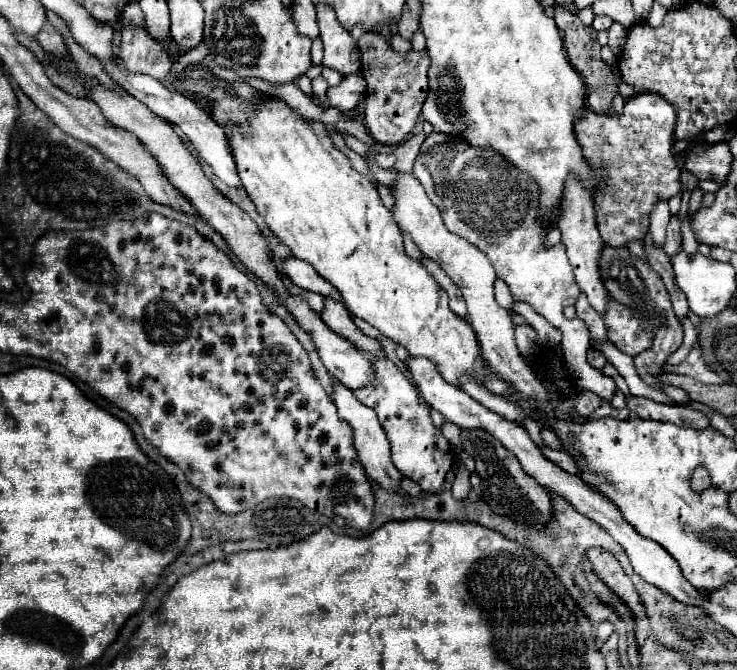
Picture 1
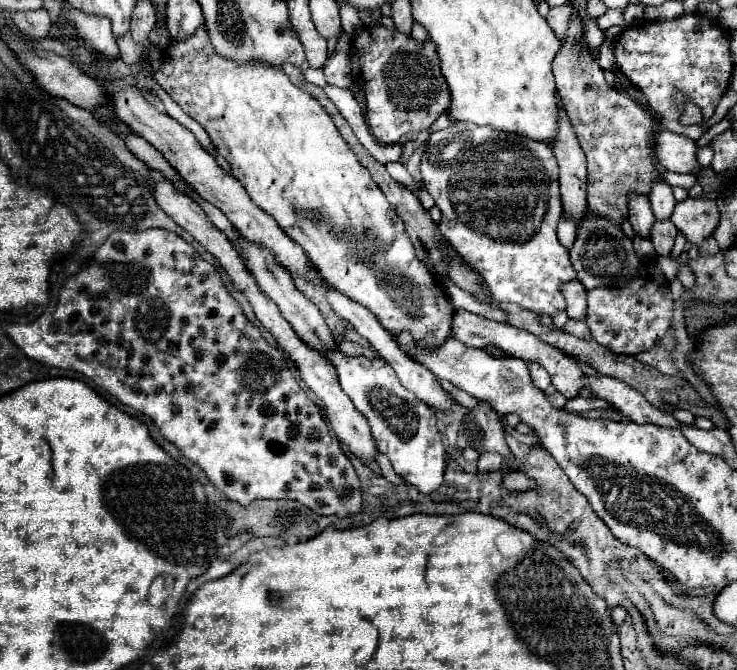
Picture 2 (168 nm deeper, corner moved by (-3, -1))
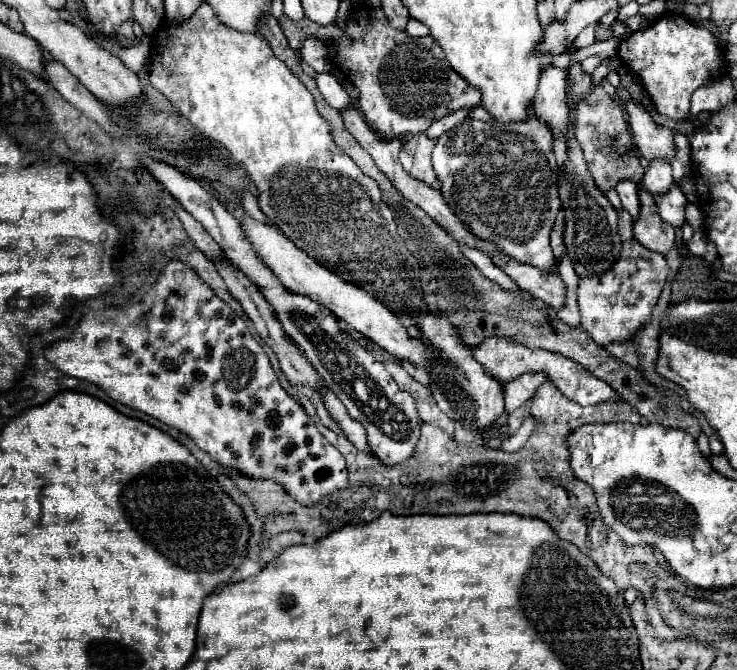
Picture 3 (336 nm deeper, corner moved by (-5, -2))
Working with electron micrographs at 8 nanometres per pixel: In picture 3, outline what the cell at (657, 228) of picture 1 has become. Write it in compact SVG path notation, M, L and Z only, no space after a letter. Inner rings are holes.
M650 160L642 184L646 186L646 190L654 196L668 192L668 188L672 186L672 168L670 164L666 164L666 160Z

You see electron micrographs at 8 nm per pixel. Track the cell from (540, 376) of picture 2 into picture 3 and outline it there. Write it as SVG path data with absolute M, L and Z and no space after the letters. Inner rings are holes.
M528 372L518 376L516 380L512 380L510 384L504 386L504 396L506 396L506 410L512 412L518 406L522 406L526 400L530 400L536 392L536 388L546 380L546 376L542 372Z

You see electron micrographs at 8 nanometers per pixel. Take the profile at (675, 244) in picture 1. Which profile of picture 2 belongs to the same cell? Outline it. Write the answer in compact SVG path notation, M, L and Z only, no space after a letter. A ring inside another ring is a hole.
M656 221L652 227L652 243L654 243L654 251L658 255L668 255L674 247L674 239L676 239L676 225L672 221Z

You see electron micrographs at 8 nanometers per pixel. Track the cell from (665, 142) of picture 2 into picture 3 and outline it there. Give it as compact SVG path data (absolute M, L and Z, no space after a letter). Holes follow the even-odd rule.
M634 100L624 102L624 112L630 126L630 134L634 138L634 146L640 150L640 154L646 160L654 158L672 160L674 156L672 130L656 124L648 110Z

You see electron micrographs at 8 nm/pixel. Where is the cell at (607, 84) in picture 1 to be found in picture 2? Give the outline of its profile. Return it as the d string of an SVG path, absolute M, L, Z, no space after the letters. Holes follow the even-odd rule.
M562 5L562 7L552 7L548 13L548 25L558 33L558 35L566 35L566 27L572 21L572 7ZM564 31L564 33L562 33Z

